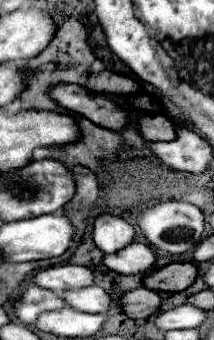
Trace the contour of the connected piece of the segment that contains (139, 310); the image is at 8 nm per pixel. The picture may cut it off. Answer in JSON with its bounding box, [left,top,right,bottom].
[121,287,161,319]

